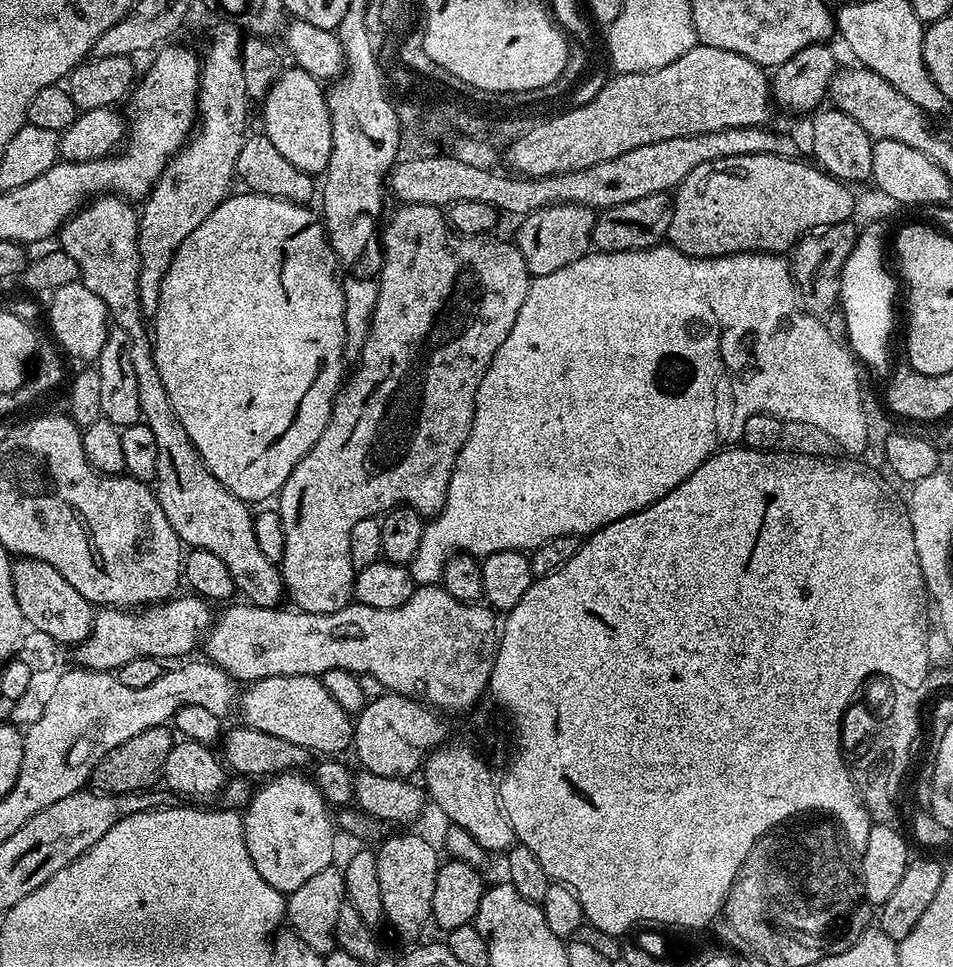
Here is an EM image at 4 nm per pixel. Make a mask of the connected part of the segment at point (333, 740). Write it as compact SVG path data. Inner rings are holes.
M275 676L251 681L239 693L238 712L244 715L243 723L254 730L286 738L294 746L302 746L309 753L336 754L339 748L353 743L354 720L326 690L323 679L314 676Z

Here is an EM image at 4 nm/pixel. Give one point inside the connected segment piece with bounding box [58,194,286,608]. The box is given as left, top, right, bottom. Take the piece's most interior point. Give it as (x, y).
(102, 236)

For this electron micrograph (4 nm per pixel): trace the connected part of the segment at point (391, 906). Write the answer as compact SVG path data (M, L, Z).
M392 836L376 852L378 866L378 890L382 890L384 920L392 923L404 936L412 936L424 923L429 923L434 898L434 878L438 874L441 857L436 857L436 848L424 836Z

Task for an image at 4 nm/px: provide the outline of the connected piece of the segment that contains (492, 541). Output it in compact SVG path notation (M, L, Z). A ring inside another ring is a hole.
M661 242L655 244L652 248L635 248L634 250L622 250L621 252L589 250L584 255L579 256L574 262L562 266L562 270L554 270L554 274L542 274L535 277L528 285L526 302L522 302L522 310L518 310L518 318L514 318L514 326L510 326L510 334L506 334L506 342L502 342L502 346L498 346L498 350L486 370L486 374L478 386L472 429L456 459L456 465L450 478L450 486L446 490L446 502L442 506L440 513L431 517L425 523L422 543L418 545L418 554L413 558L410 565L412 581L418 586L436 584L443 577L446 562L449 556L453 554L464 553L469 556L483 558L502 550L514 550L515 552L531 550L542 546L542 542L550 542L550 538L558 538L559 536L587 538L600 528L605 528L610 522L618 522L618 518L626 518L630 514L641 512L644 508L648 508L654 502L661 500L666 494L670 494L670 490L674 490L686 477L694 474L694 470L698 470L698 466L702 466L702 462L706 462L711 456L716 455L717 452L735 445L744 435L746 418L750 418L754 414L765 412L771 416L777 416L780 420L812 421L818 427L831 432L832 436L837 436L845 446L851 446L852 449L862 447L866 443L866 438L870 435L868 416L864 413L864 396L860 393L860 370L862 371L862 368L856 356L844 344L843 346L840 345L832 337L831 330L824 324L827 323L821 317L813 316L811 312L802 307L801 301L798 299L796 282L792 278L792 269L789 261L783 255L774 252L752 251L738 252L729 256L687 256L672 247L671 243Z

